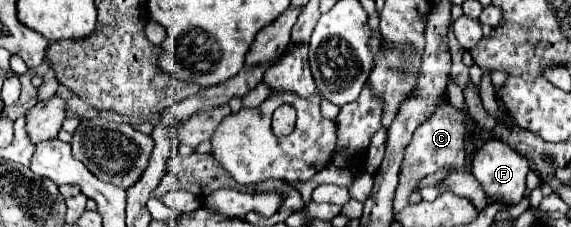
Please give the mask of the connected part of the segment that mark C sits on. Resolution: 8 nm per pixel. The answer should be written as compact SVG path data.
M443 103L441 107L435 109L435 113L417 127L413 133L411 143L405 147L403 161L401 161L401 171L399 171L399 187L395 191L395 203L393 207L399 211L409 205L409 195L417 191L417 185L423 177L433 175L445 165L451 165L453 169L461 169L467 163L465 149L463 149L463 137L465 137L465 119L463 111L455 109L451 103Z

